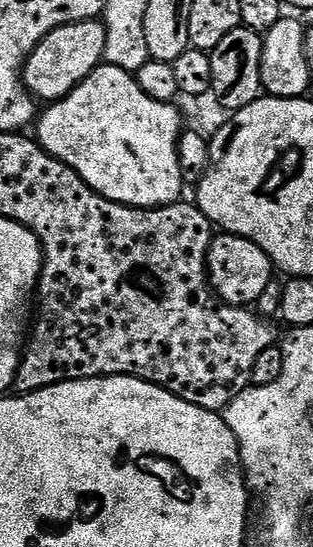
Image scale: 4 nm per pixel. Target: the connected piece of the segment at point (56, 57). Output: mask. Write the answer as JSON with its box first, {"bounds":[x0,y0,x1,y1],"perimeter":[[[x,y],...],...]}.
{"bounds":[24,20,105,104],"perimeter":[[[100,20],[73,22],[71,26],[61,26],[50,32],[34,48],[24,65],[24,86],[33,98],[44,104],[51,104],[65,98],[78,84],[82,84],[105,61],[105,23]]]}

